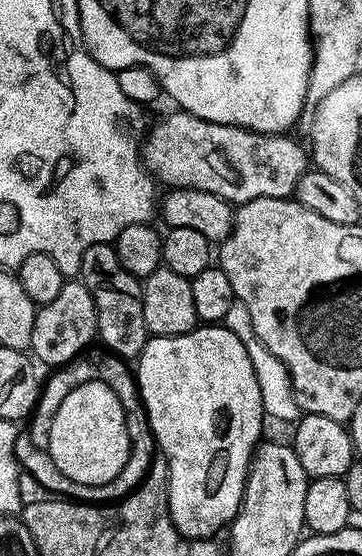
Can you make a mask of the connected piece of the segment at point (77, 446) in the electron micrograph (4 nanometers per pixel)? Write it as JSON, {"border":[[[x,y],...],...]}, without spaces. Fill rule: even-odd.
{"border":[[[92,380],[86,384],[75,384],[71,391],[65,393],[49,427],[49,453],[55,466],[59,466],[59,470],[76,484],[103,486],[111,482],[111,478],[119,478],[119,470],[123,470],[123,466],[127,466],[129,461],[129,424],[125,421],[121,399],[109,384]]]}

